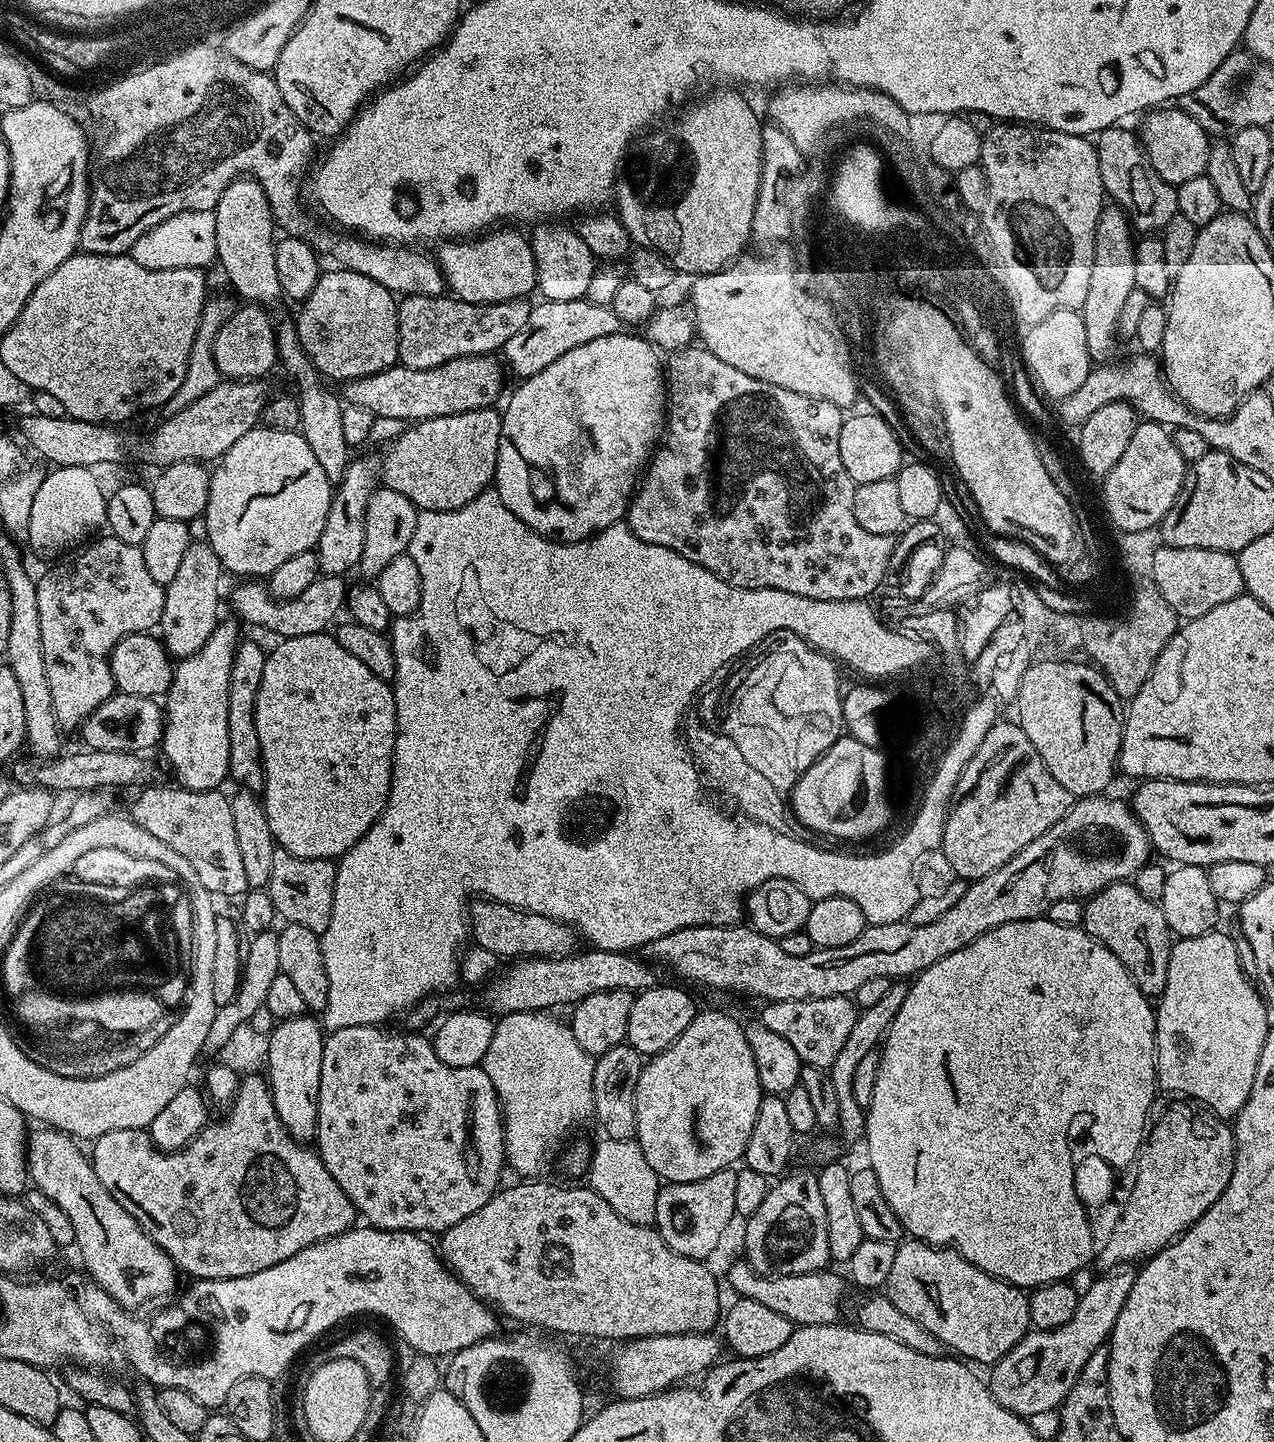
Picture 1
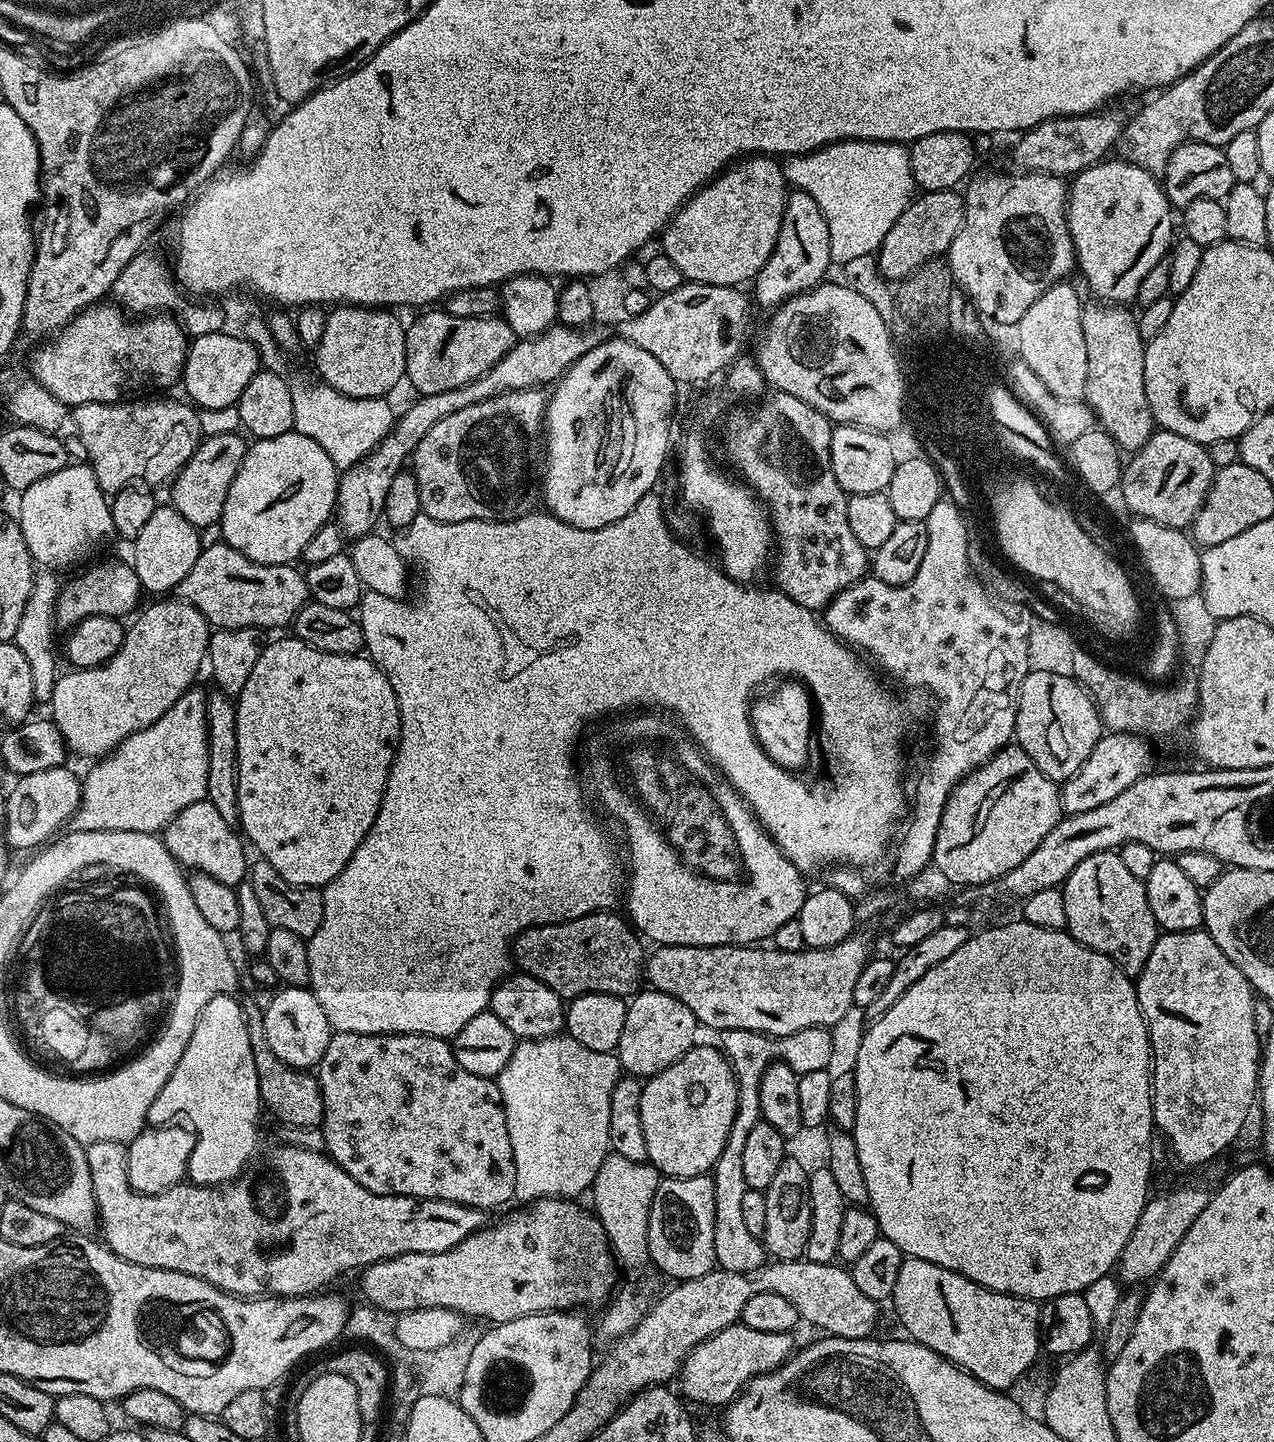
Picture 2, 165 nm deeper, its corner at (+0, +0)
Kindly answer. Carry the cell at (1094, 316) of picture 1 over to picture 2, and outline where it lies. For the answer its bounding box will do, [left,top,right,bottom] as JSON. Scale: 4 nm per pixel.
[1082,302,1154,453]

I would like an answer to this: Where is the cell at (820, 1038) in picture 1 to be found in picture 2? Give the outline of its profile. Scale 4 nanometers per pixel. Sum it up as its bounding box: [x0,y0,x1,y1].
[711,1026,836,1273]

